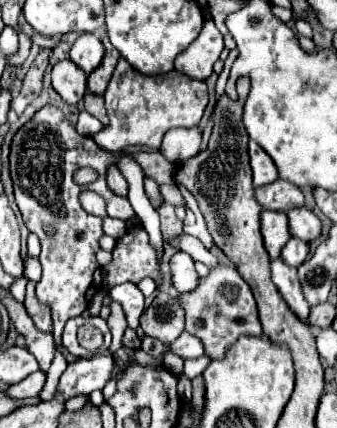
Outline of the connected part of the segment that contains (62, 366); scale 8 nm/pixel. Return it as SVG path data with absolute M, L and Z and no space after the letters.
M57 347L54 359L46 373L46 383L39 394L43 401L49 401L56 392L60 376L66 370L68 363L64 356L58 351Z

